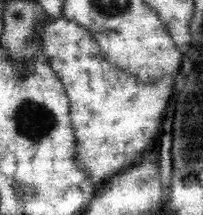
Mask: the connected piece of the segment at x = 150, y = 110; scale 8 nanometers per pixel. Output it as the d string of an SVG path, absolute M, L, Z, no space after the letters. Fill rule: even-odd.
M64 16L52 19L44 28L43 48L71 103L70 121L76 131L76 161L96 186L102 186L104 180L120 174L124 168L136 162L136 158L140 158L140 154L144 152L142 148L150 148L156 142L156 138L160 136L160 126L170 94L173 92L174 81L166 78L142 81L122 71L118 66L113 66L100 51L92 33Z

